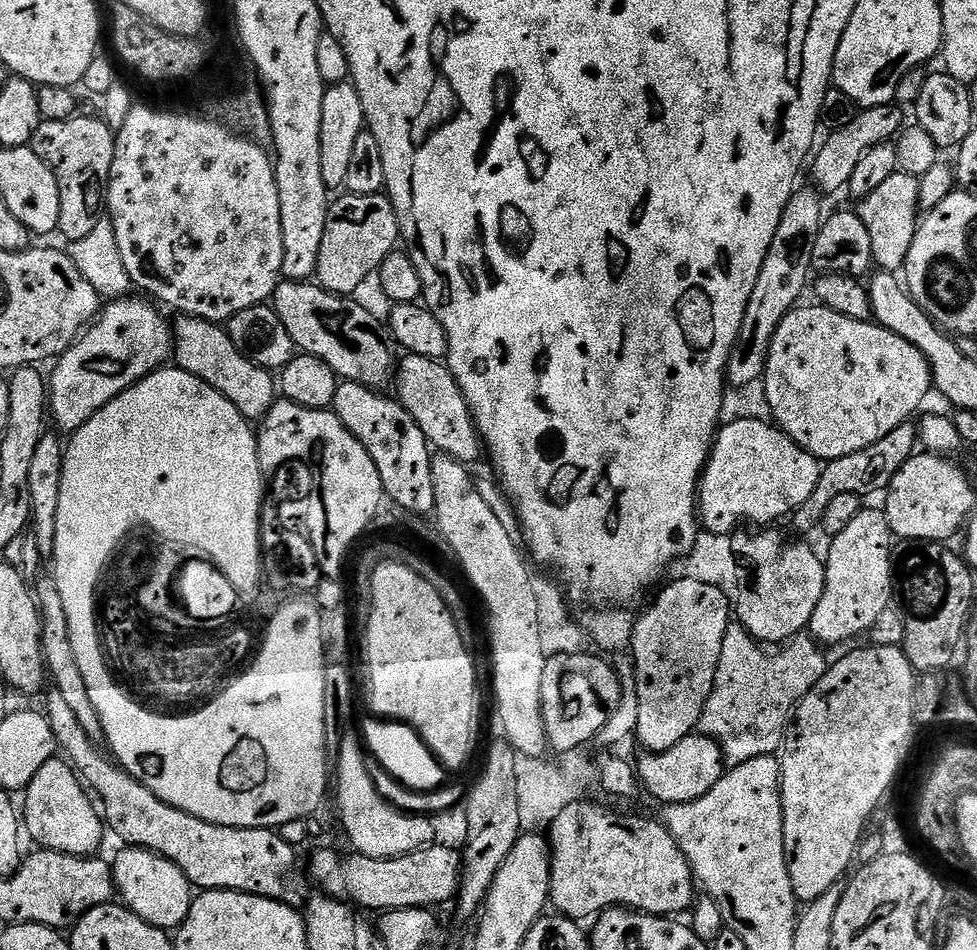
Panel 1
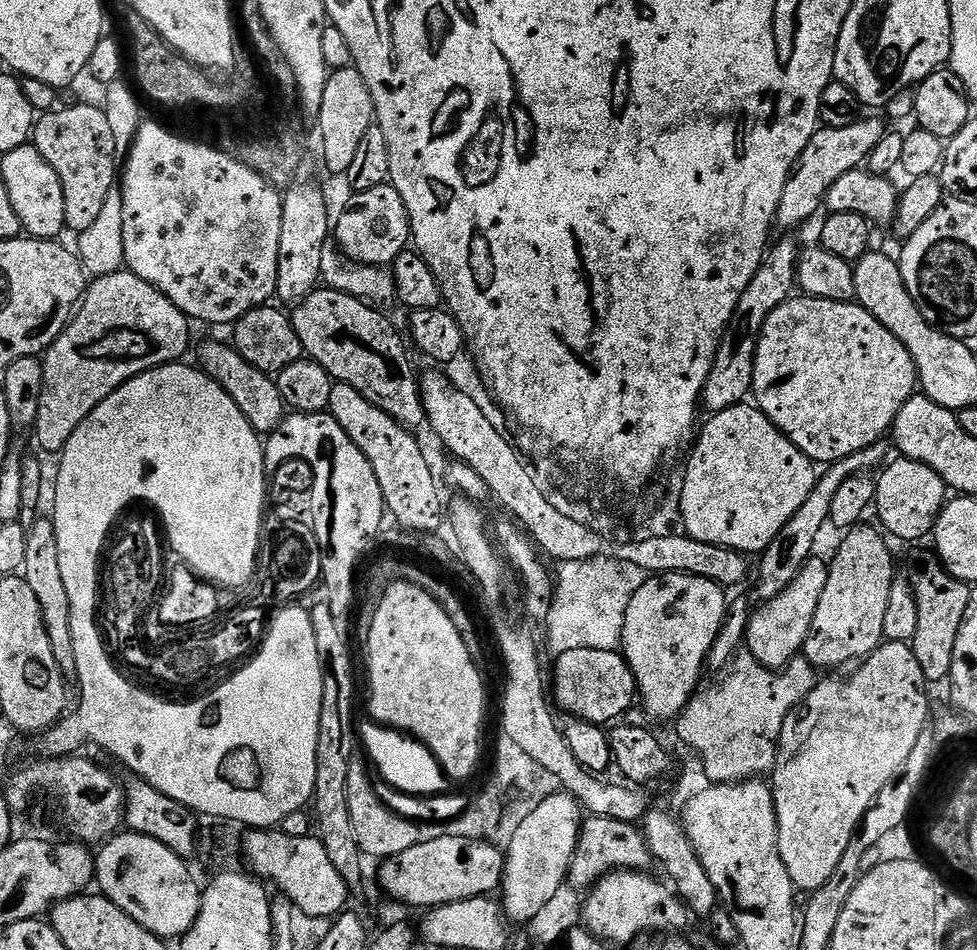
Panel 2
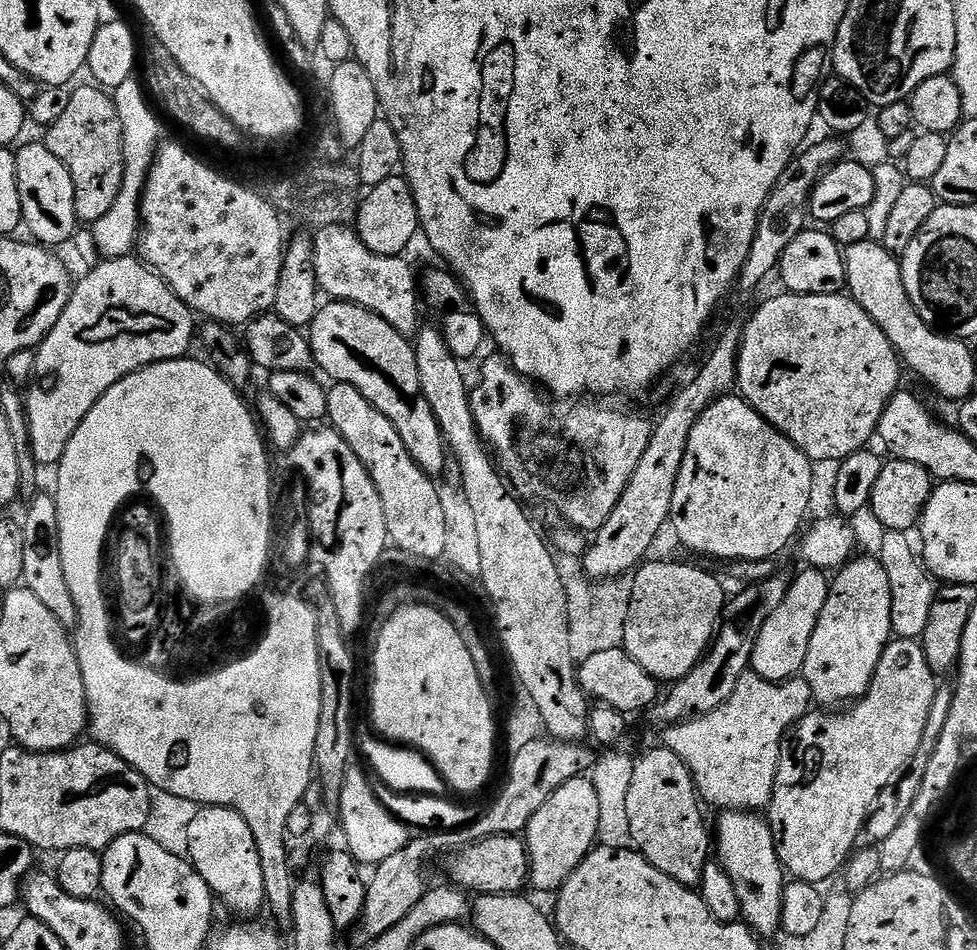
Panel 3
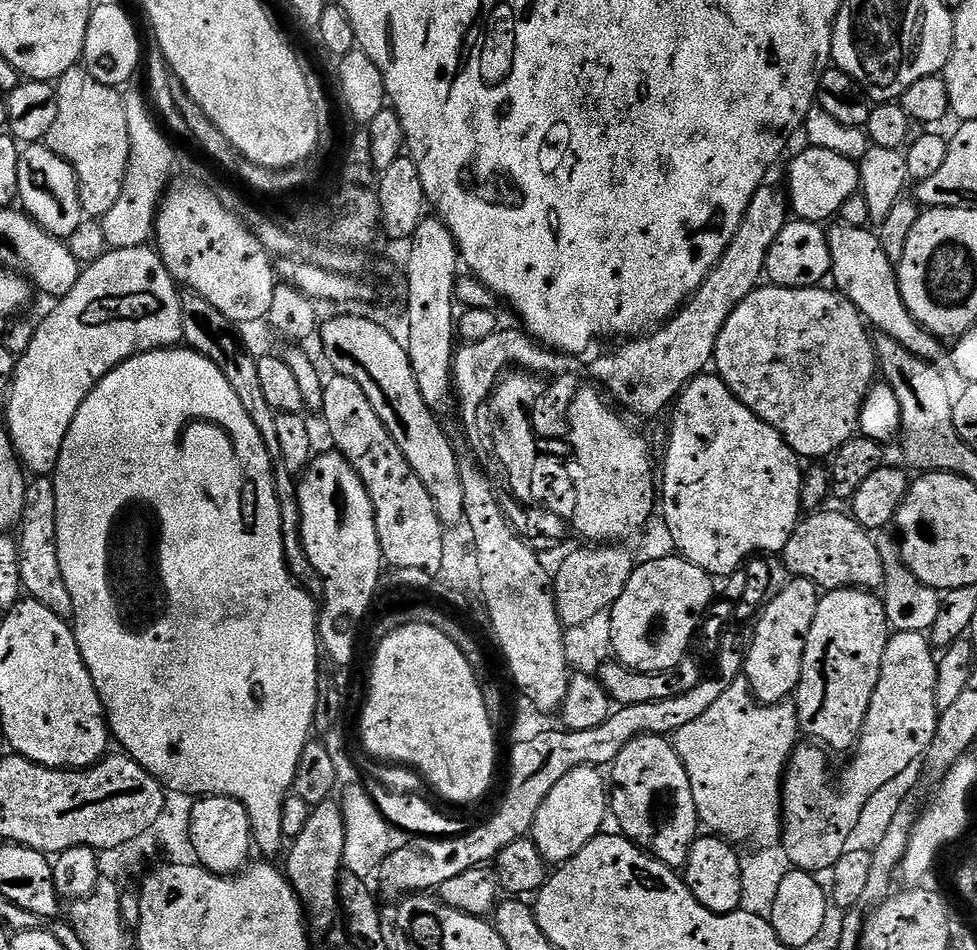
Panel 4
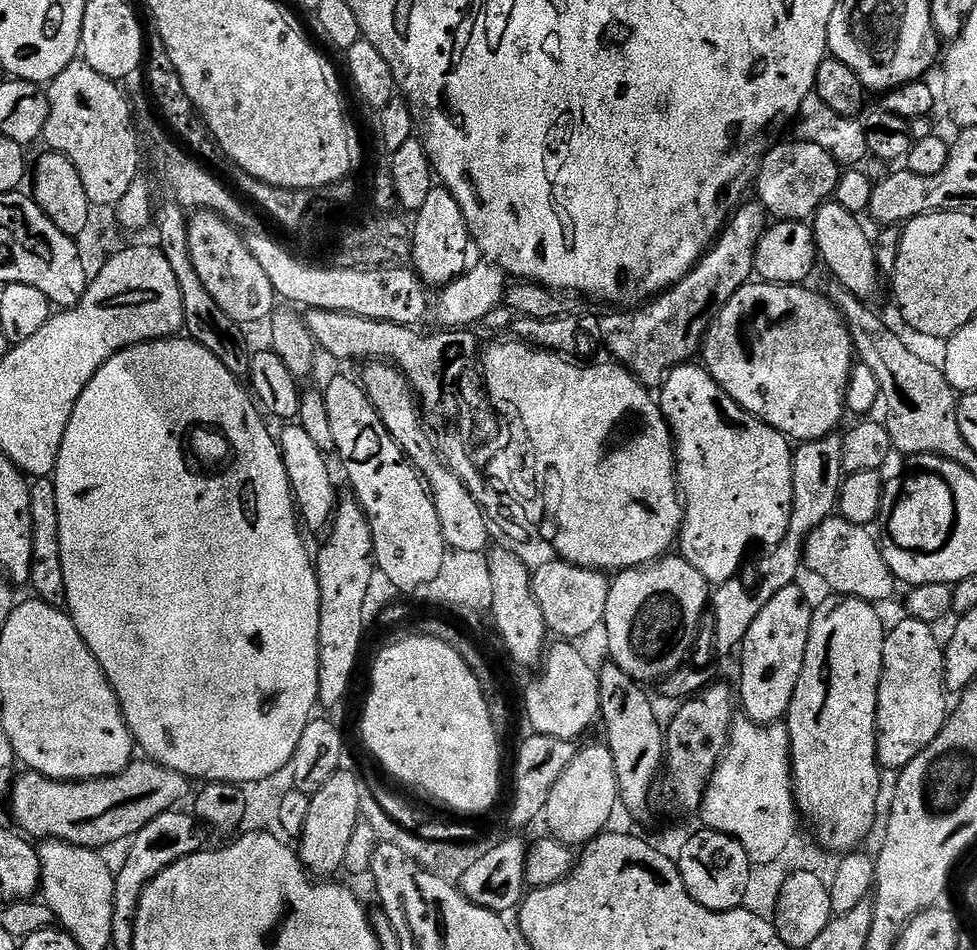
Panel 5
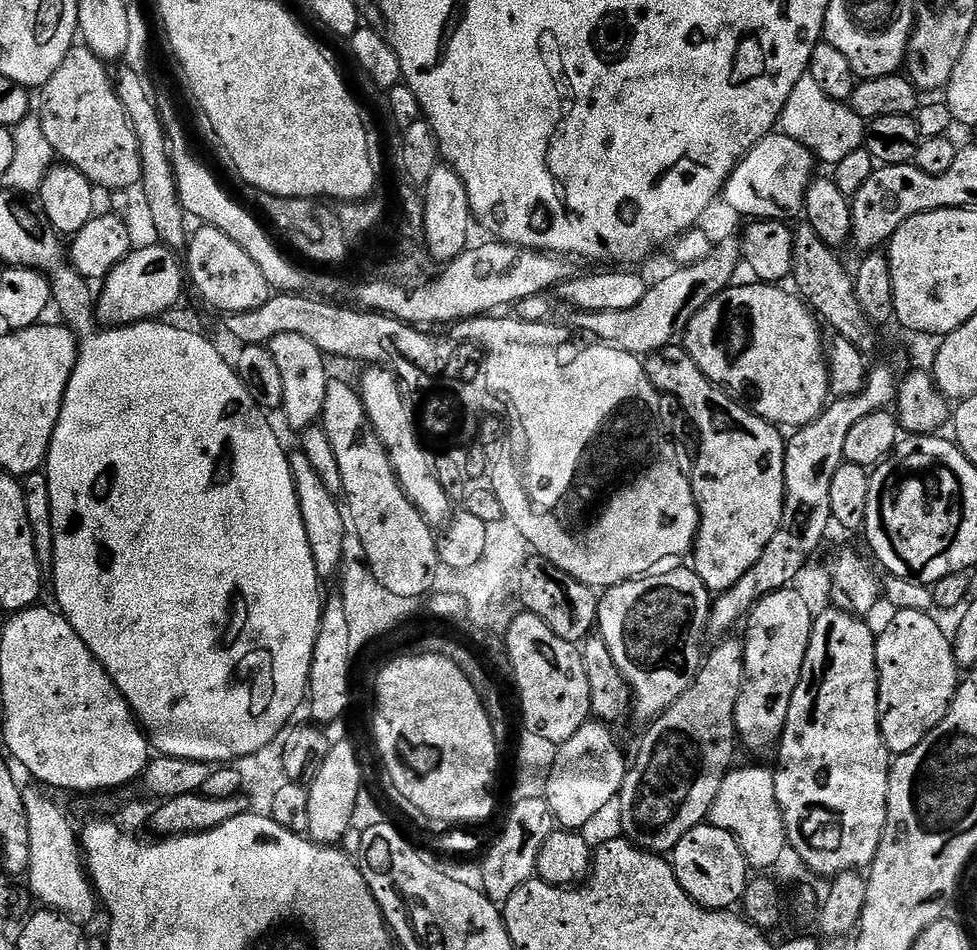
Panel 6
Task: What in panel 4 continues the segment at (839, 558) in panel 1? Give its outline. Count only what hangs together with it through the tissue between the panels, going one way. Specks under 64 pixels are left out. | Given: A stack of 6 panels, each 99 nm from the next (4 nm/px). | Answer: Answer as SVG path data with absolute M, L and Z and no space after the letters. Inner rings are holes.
M846 587L825 591L821 595L818 610L814 614L814 623L810 625L810 634L806 638L806 650L802 654L802 674L794 693L798 722L805 737L833 753L851 753L857 747L860 733L864 730L866 714L870 710L870 702L874 698L874 690L878 686L882 654L888 645L889 635L890 625L884 602L875 591Z

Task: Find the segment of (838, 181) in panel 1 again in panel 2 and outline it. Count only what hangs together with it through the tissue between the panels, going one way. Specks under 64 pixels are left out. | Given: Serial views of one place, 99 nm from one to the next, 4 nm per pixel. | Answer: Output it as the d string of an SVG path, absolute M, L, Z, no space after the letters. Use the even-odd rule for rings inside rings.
M862 118L854 126L817 127L814 138L796 159L794 170L786 182L786 190L782 190L782 202L776 211L777 229L800 228L816 211L824 208L824 199L830 186L834 186L834 182L842 178L842 174L857 171L867 161L874 146L882 142L886 127L884 128L885 121L881 120Z

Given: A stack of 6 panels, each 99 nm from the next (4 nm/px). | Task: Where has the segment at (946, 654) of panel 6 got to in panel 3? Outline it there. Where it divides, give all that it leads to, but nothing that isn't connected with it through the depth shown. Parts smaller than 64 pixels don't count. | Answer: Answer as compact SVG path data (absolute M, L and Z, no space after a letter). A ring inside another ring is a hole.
M896 638L884 649L868 693L855 701L845 716L840 710L812 710L788 731L780 747L778 774L766 819L772 826L780 864L793 881L820 886L848 863L858 834L876 807L878 794L914 758L926 730L926 718L930 718L930 702L934 702L937 687L938 677L926 662L923 643Z

